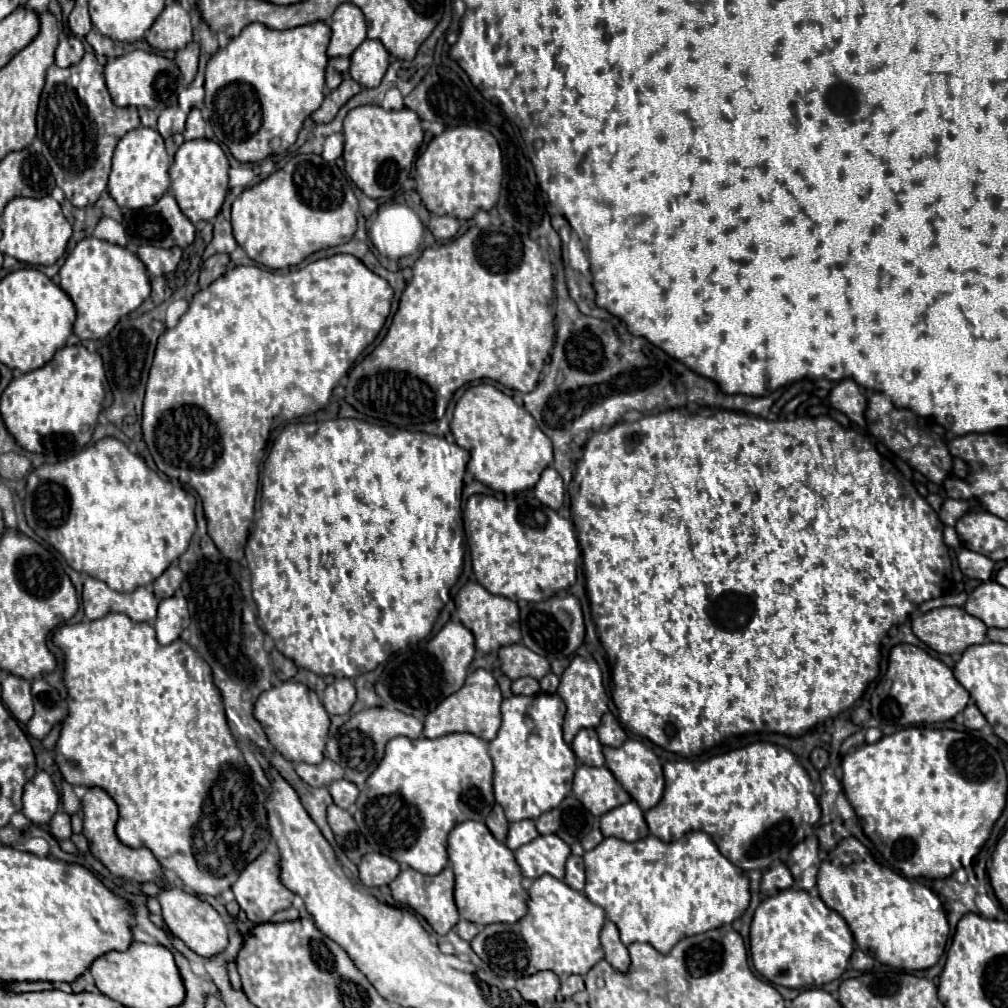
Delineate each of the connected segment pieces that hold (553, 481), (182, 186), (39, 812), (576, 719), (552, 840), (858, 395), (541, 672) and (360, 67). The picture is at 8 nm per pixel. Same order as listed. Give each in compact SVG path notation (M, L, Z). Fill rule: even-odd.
M546 468L538 480L538 484L534 486L534 494L542 504L548 504L550 508L560 508L562 506L562 498L564 498L564 486L562 486L562 478L554 468Z
M188 140L184 142L170 168L172 178L172 194L180 206L180 210L196 224L200 220L210 222L222 208L226 192L228 192L228 158L224 150L212 140Z
M36 772L34 778L30 778L24 786L24 796L22 796L22 814L34 822L34 824L48 824L48 820L56 814L60 796L54 788L54 782L50 774L46 772Z
M576 656L570 666L564 670L560 676L560 686L556 692L564 704L566 704L566 718L564 718L564 740L570 744L572 738L578 734L582 728L596 728L600 724L602 714L608 710L608 696L602 686L602 674L594 658L582 658Z
M538 836L536 840L520 846L514 858L526 878L540 878L550 874L558 880L564 878L564 864L570 856L570 846L558 836Z
M846 378L842 382L838 382L832 390L830 390L830 406L834 406L836 410L844 412L854 424L858 424L860 428L866 428L864 424L864 410L866 410L866 398L862 394L862 388Z
M520 642L500 648L500 668L510 680L522 676L532 676L540 680L550 672L548 660L544 656L534 654L530 648L524 648L524 644Z
M364 40L352 54L350 76L364 88L376 88L390 64L390 54L380 40Z

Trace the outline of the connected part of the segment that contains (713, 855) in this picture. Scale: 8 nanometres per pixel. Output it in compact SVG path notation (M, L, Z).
M688 832L682 840L664 844L656 836L646 836L638 842L626 842L620 838L604 838L594 850L584 854L586 886L584 894L592 904L604 908L606 918L620 930L620 940L628 946L632 942L648 942L658 952L670 952L684 936L694 936L732 924L738 920L750 902L748 874L724 858L712 836L706 832Z

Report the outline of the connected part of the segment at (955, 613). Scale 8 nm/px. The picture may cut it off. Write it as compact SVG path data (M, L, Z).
M948 606L948 608L936 608L936 610L930 610L926 614L916 616L912 620L912 630L932 650L936 650L940 654L956 654L956 652L964 652L968 646L982 644L986 640L986 630L988 628L982 620L970 616L964 608Z

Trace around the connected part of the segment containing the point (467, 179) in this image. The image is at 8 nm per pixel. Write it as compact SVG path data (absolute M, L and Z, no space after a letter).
M460 126L434 136L416 160L416 192L432 214L472 218L478 210L490 210L498 202L504 176L502 152L496 138L484 128Z

